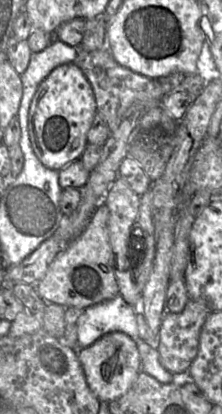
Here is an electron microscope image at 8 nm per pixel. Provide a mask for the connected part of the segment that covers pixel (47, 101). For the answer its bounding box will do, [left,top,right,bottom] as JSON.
[28,63,96,171]

